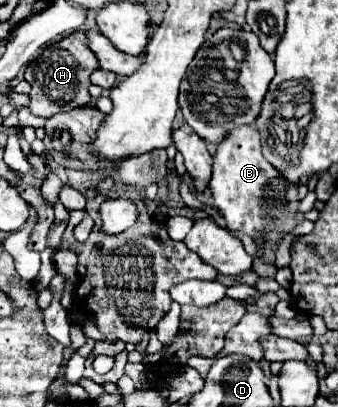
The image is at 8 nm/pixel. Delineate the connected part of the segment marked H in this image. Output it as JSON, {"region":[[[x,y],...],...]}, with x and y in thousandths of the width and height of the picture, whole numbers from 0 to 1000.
{"region":[[[231,74],[166,108],[136,113],[118,138],[77,162],[71,192],[95,206],[89,270],[107,285],[154,285],[266,251],[266,182],[290,167],[290,143],[266,128],[254,79]]]}

